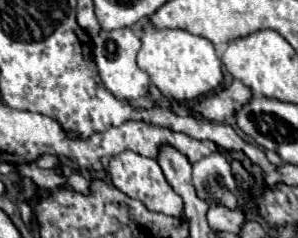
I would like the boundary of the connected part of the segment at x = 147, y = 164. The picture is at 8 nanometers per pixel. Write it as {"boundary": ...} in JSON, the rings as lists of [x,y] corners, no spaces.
{"boundary":[[[123,152],[123,154],[119,154],[117,158],[111,160],[109,172],[111,172],[111,180],[113,180],[115,188],[119,188],[129,198],[139,198],[149,210],[173,217],[180,217],[183,213],[182,199],[167,184],[165,176],[163,176],[163,172],[161,172],[161,168],[159,168],[159,164],[155,160],[143,158],[143,156],[135,154],[135,152]]]}

